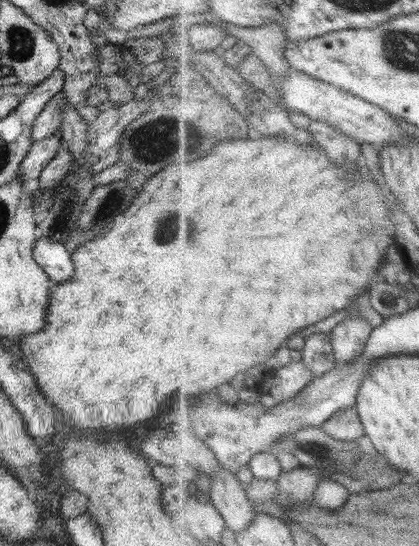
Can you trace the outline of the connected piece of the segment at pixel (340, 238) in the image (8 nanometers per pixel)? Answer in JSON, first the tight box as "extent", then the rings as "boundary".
{"extent":[19,137,400,432],"boundary":[[[263,137],[262,139],[249,139],[241,140],[240,142],[224,141],[218,145],[218,150],[210,152],[208,158],[202,158],[202,160],[196,160],[192,162],[174,162],[174,234],[166,236],[162,234],[158,228],[158,224],[144,224],[142,220],[142,194],[144,194],[144,187],[142,187],[136,195],[136,198],[126,207],[118,216],[115,216],[108,224],[107,230],[100,236],[86,242],[84,245],[80,245],[77,249],[71,252],[71,259],[75,266],[75,273],[72,278],[66,279],[66,282],[53,284],[49,299],[47,300],[45,325],[37,331],[30,334],[23,334],[19,338],[19,350],[21,350],[23,360],[28,364],[29,374],[32,374],[36,378],[36,384],[38,384],[39,390],[43,393],[43,396],[50,402],[57,411],[66,412],[66,416],[70,416],[68,420],[74,424],[75,430],[84,432],[90,430],[90,432],[116,432],[120,428],[130,428],[138,422],[144,422],[144,420],[150,420],[152,416],[156,416],[160,410],[162,410],[162,404],[166,404],[170,398],[174,396],[192,396],[192,394],[211,394],[215,392],[220,386],[229,384],[240,374],[258,373],[264,367],[265,362],[272,360],[274,354],[284,347],[292,334],[298,334],[298,330],[311,327],[313,324],[318,324],[330,316],[334,316],[337,312],[344,310],[344,308],[350,308],[351,304],[365,291],[368,292],[368,284],[370,284],[370,278],[374,274],[379,274],[381,266],[385,263],[387,248],[392,245],[398,245],[396,234],[396,224],[391,219],[391,210],[400,203],[398,200],[391,196],[385,186],[376,183],[373,180],[373,176],[369,174],[369,171],[363,166],[352,167],[352,169],[342,169],[342,167],[336,167],[334,161],[326,155],[326,152],[319,146],[302,146],[295,143],[294,137],[288,137],[286,139],[281,137]]]}

